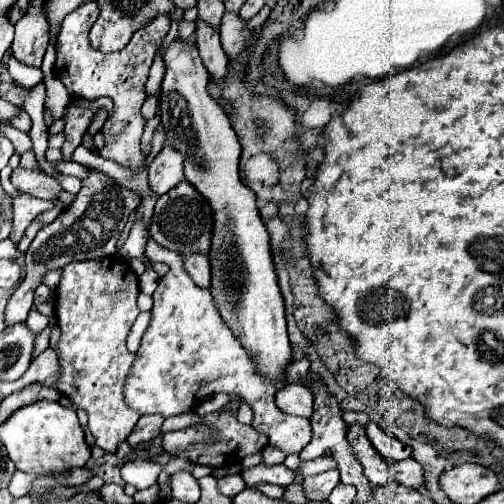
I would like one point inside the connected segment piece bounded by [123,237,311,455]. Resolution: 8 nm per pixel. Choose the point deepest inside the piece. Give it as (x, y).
(187, 352)

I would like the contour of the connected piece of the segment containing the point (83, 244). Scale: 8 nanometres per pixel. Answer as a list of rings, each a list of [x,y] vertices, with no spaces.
[[[89,169],[89,175],[81,181],[83,187],[75,195],[75,201],[63,209],[63,213],[51,223],[45,225],[37,237],[33,239],[31,247],[25,253],[25,279],[9,299],[5,307],[5,325],[17,325],[25,323],[31,307],[33,307],[33,291],[37,285],[41,285],[41,277],[51,271],[59,269],[61,265],[67,265],[69,261],[83,261],[93,257],[105,257],[115,255],[115,245],[125,229],[125,223],[129,215],[135,211],[135,207],[141,203],[141,197],[131,191],[129,187],[119,185],[109,175]]]

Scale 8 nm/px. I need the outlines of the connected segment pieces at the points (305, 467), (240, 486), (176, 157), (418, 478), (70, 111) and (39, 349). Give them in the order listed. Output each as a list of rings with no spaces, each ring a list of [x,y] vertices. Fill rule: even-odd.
[[[321,456],[313,460],[303,461],[303,463],[301,463],[301,467],[297,469],[297,473],[299,473],[299,475],[303,475],[303,477],[307,477],[307,475],[323,473],[323,471],[327,471],[327,469],[331,469],[331,467],[335,467],[335,463],[331,461],[330,457]]]
[[[225,475],[217,481],[217,489],[221,495],[233,499],[237,493],[241,493],[245,489],[245,481],[241,475]]]
[[[165,145],[149,165],[151,191],[161,197],[183,179],[185,179],[185,175],[181,169],[181,153],[173,153],[173,149],[169,149],[169,145]]]
[[[413,457],[409,459],[403,459],[403,461],[397,461],[389,467],[389,473],[391,473],[391,479],[401,483],[401,485],[407,485],[411,489],[419,489],[423,487],[425,483],[425,477],[423,477],[423,469],[417,461],[413,461]]]
[[[73,99],[67,107],[67,113],[65,113],[65,143],[61,147],[61,153],[63,153],[63,161],[71,161],[71,155],[73,151],[81,145],[83,141],[83,135],[95,115],[93,109],[89,107],[101,107],[103,103],[111,103],[109,99],[105,101],[85,101],[85,99]]]
[[[49,327],[43,331],[43,333],[39,333],[37,337],[35,337],[35,347],[33,347],[33,359],[39,355],[39,353],[43,353],[45,349],[49,347]]]

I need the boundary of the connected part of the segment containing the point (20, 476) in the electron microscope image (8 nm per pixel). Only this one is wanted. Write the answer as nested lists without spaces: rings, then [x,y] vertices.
[[[17,471],[17,473],[13,475],[13,481],[11,481],[11,485],[9,485],[9,493],[11,493],[13,497],[31,495],[31,485],[33,485],[33,481],[35,481],[35,475]]]

